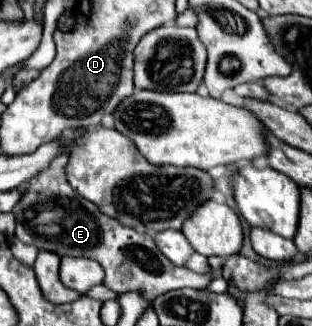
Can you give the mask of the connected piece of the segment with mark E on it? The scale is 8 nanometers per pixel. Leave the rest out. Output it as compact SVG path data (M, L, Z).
M68 153L60 155L52 165L40 173L24 191L22 201L16 205L16 237L22 243L36 245L38 249L48 249L60 257L92 257L96 259L106 277L104 285L116 293L136 291L146 301L154 301L160 293L192 287L206 289L210 283L208 275L194 273L184 267L176 267L156 249L154 237L148 233L138 233L132 227L122 227L116 219L100 213L92 201L80 197L64 179L64 165L68 163Z

